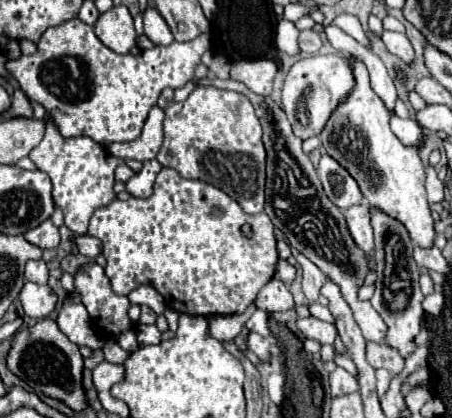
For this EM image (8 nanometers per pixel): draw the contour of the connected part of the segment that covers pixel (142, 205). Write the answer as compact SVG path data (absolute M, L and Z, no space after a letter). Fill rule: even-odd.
M171 167L159 171L149 199L133 196L126 201L115 199L107 207L97 209L87 233L103 243L103 255L107 259L105 275L117 295L129 295L141 285L151 285L163 295L169 309L187 315L243 313L259 289L273 277L277 265L273 223L265 213L247 215L225 191L199 179L185 179ZM245 223L251 227L249 237L241 233Z

